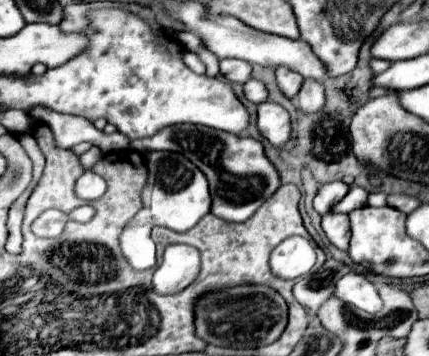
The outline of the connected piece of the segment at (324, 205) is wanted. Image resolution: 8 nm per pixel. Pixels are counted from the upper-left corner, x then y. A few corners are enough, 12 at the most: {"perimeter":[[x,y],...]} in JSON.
{"perimeter":[[345,182],[323,184],[313,198],[313,208],[327,214],[345,194]]}

